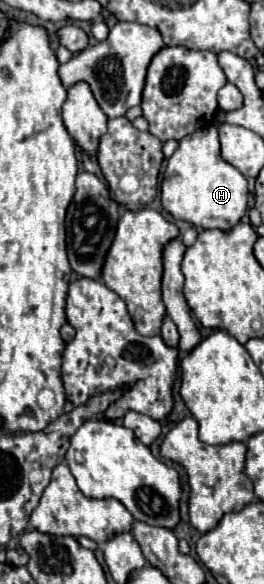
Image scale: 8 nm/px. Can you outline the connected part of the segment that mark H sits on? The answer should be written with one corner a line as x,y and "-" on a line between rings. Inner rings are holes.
201,128
185,136
175,154
167,162
161,182
161,204
177,220
191,222
197,228
229,230
247,212
247,180
245,176
221,158
217,128

